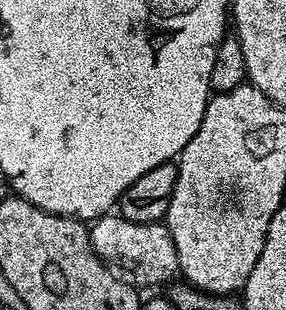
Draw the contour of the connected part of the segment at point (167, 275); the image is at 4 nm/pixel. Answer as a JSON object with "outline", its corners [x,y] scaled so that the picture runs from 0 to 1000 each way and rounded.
{"outline":[[[371,694],[336,703],[308,742],[332,823],[346,823],[402,900],[503,939],[517,919],[573,923],[622,890],[612,784],[573,719],[472,719],[420,694]]]}

